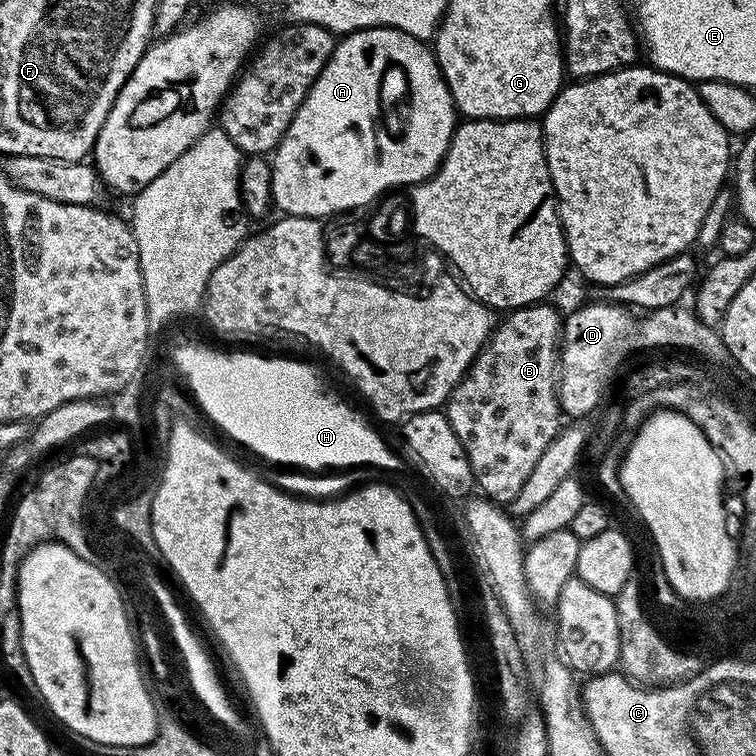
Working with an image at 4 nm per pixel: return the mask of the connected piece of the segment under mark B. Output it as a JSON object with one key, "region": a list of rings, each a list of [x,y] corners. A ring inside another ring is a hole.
{"region":[[[541,302],[538,304],[527,304],[525,308],[514,308],[507,313],[504,321],[497,323],[493,327],[492,333],[488,336],[488,341],[484,343],[484,348],[474,358],[474,362],[469,366],[468,372],[454,386],[454,390],[448,395],[446,401],[446,415],[454,434],[458,434],[458,442],[462,442],[462,450],[466,450],[466,458],[470,458],[470,470],[477,489],[481,488],[483,495],[491,500],[493,504],[501,506],[511,505],[514,498],[518,498],[518,490],[522,490],[526,478],[530,478],[530,473],[534,471],[534,465],[538,463],[538,458],[546,454],[546,446],[561,431],[560,416],[560,397],[558,395],[558,365],[560,362],[560,333],[562,331],[561,313],[556,313],[551,308],[551,303]]]}

